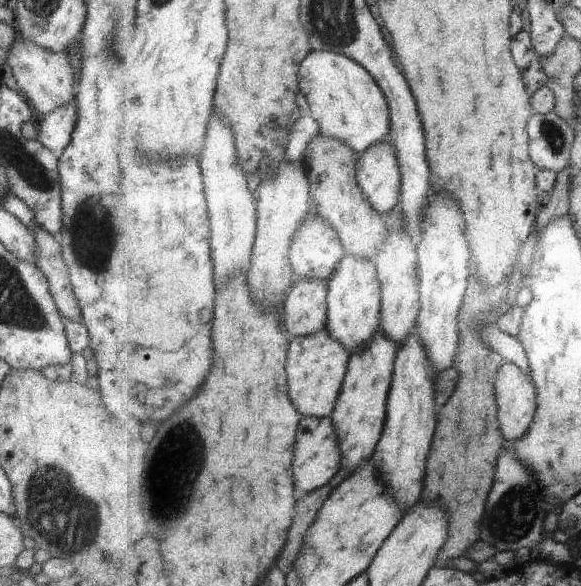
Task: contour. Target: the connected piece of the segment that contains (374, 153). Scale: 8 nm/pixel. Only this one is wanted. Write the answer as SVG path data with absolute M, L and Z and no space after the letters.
M389 139L381 140L360 154L358 176L379 212L387 212L400 202L403 174L396 148Z

